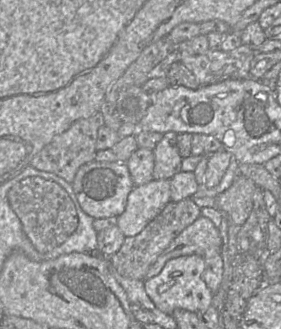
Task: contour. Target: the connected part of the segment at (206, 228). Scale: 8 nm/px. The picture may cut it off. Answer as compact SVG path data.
M201 215L186 227L158 256L148 269L145 279L159 274L170 259L193 254L210 258L221 253L221 249L222 238L219 229L209 218Z

